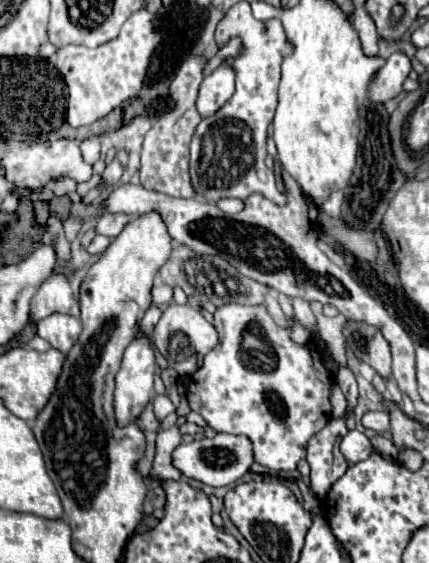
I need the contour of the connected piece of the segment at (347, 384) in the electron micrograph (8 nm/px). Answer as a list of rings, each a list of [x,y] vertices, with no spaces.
[[[340,368],[336,374],[336,382],[340,386],[340,390],[344,392],[346,398],[358,398],[358,386],[356,386],[356,378],[350,372],[350,368]]]

